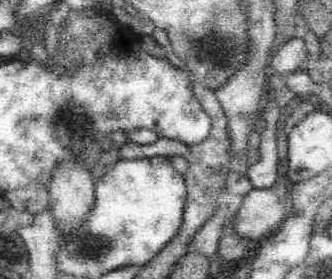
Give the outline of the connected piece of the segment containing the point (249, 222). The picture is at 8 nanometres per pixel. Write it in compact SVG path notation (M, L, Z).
M273 187L251 189L236 212L234 227L241 238L259 240L263 235L276 232L286 216L285 200Z

